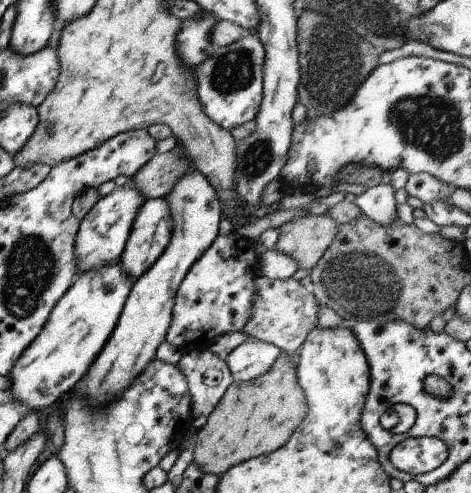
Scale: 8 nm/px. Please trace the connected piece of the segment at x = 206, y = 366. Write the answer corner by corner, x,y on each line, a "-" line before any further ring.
210,350
193,351
183,354
177,364
189,385
191,416
193,427
201,430
209,415
234,383
225,360
221,360

